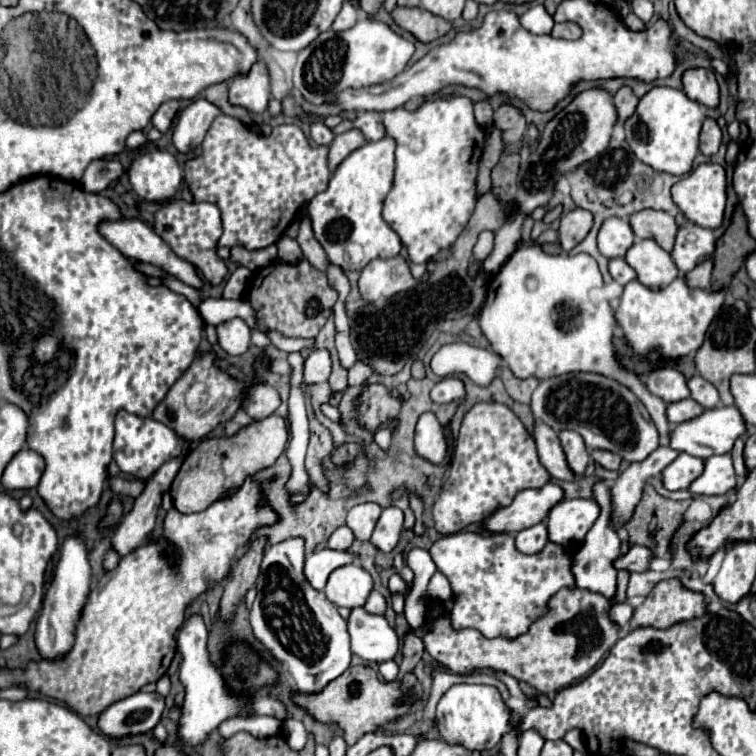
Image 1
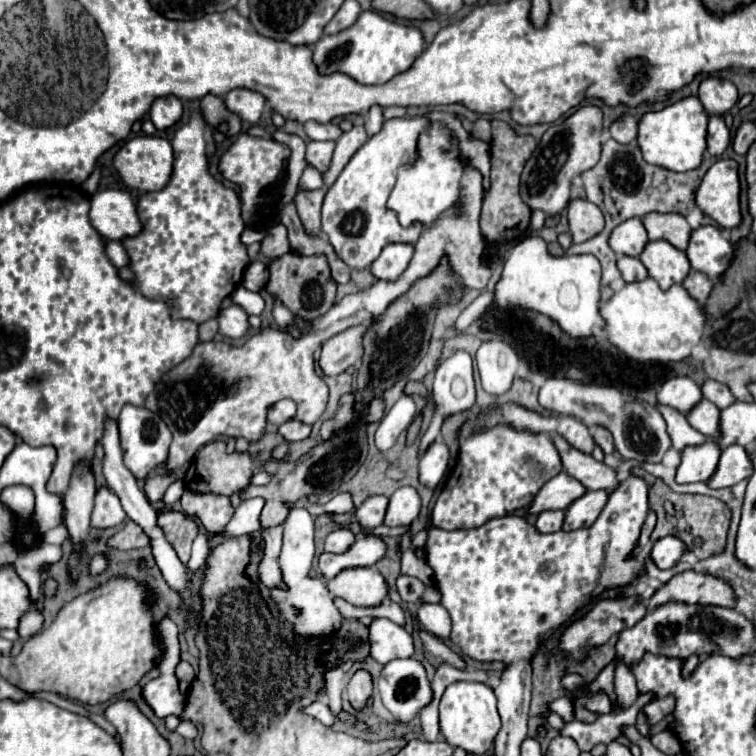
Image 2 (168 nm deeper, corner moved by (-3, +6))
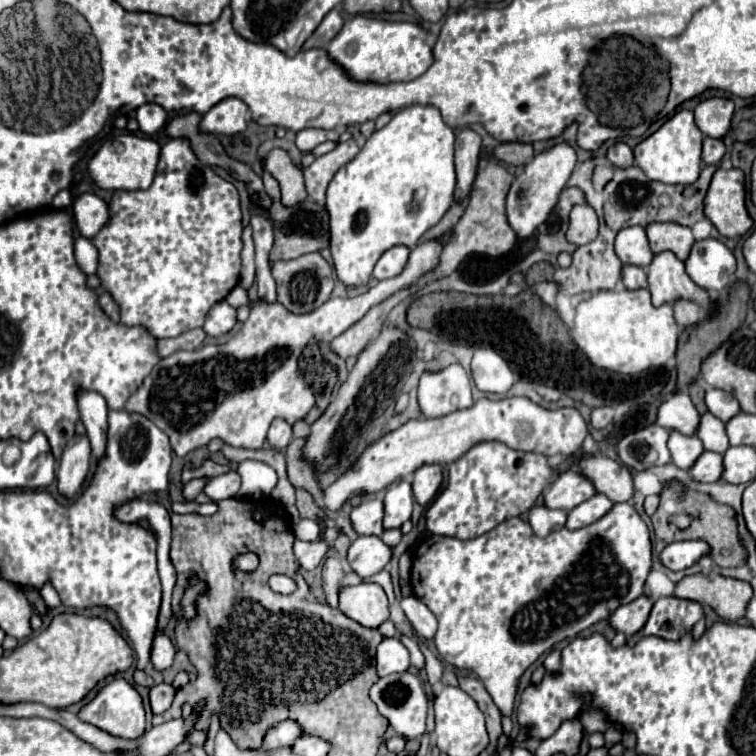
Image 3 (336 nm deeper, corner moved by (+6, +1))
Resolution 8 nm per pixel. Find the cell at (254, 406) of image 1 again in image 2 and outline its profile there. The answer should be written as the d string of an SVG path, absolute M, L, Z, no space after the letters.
M279 400L279 404L271 406L271 412L267 412L267 420L275 426L281 426L285 420L295 416L295 402L293 400Z

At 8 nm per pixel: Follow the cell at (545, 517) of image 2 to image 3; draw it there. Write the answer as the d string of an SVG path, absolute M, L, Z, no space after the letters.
M536 505L528 513L528 523L538 537L546 537L556 529L566 525L568 513L564 509L548 509L546 505Z

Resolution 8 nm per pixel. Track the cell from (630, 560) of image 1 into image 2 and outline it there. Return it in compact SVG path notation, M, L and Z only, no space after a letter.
M665 536L653 544L651 560L657 568L671 568L675 566L675 562L683 552L685 552L685 546L677 536Z

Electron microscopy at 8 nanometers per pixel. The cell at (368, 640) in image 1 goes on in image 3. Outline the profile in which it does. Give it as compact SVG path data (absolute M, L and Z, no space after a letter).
M384 639L376 651L376 669L380 677L404 673L410 669L410 653L398 639Z

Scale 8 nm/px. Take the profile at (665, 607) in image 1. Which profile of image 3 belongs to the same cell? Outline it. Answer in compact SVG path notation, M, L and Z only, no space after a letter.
M698 573L678 581L674 595L712 607L724 621L738 621L752 599L752 585L716 573Z

